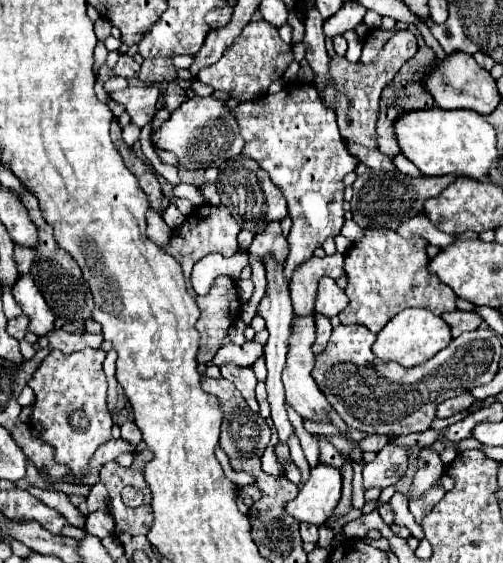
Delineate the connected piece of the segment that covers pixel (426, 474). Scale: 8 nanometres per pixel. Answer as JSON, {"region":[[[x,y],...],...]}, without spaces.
{"region":[[[431,447],[421,449],[421,453],[419,453],[419,467],[417,467],[417,473],[413,477],[413,483],[411,483],[409,491],[407,491],[407,499],[409,501],[415,501],[425,491],[429,491],[431,487],[435,487],[437,481],[443,475],[443,471],[445,471],[445,465],[441,463],[439,453],[433,451]]]}

